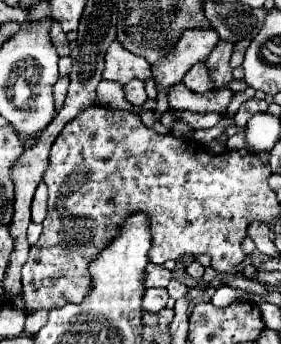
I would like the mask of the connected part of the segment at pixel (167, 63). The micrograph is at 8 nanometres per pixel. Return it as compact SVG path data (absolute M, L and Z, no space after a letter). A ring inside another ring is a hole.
M213 28L211 30L185 30L177 46L161 62L151 65L158 91L157 110L155 110L157 118L161 118L161 115L169 109L167 88L173 86L175 82L181 82L185 72L193 64L207 60L207 56L217 46L217 42L219 38Z

